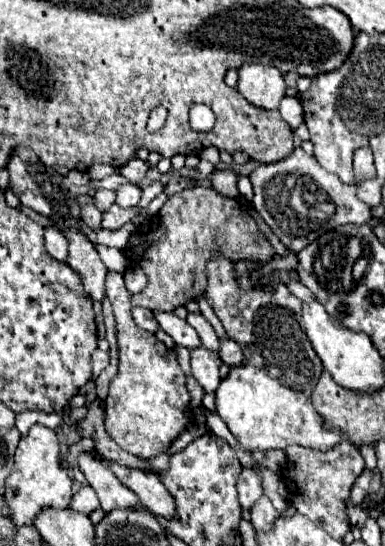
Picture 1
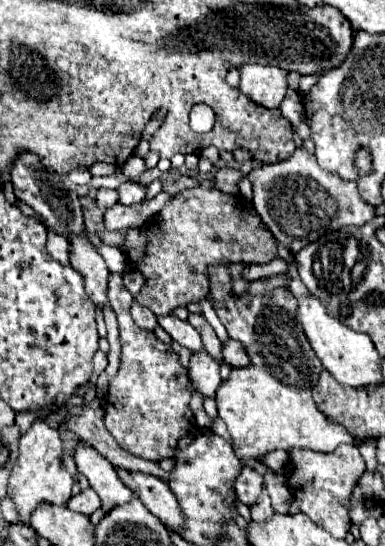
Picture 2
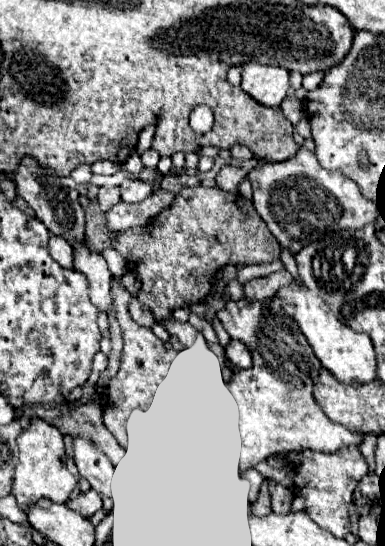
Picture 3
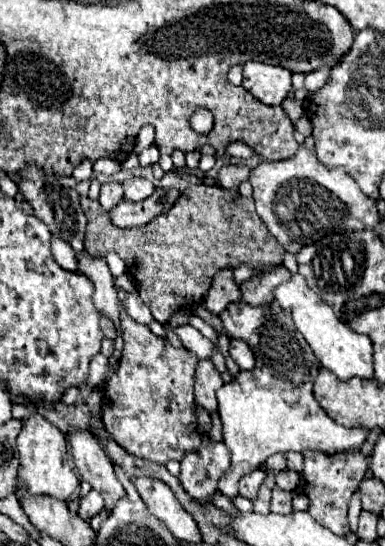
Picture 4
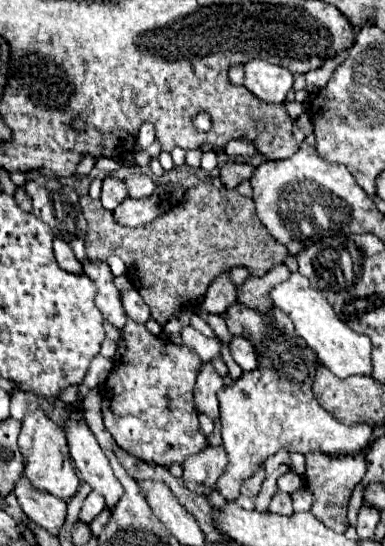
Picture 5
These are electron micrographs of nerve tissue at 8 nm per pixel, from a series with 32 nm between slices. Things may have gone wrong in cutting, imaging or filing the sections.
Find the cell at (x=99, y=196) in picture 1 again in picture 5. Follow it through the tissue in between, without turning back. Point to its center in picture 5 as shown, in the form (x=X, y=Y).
(x=114, y=190)

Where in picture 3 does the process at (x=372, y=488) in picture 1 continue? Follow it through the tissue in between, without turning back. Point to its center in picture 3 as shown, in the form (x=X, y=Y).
(x=371, y=494)

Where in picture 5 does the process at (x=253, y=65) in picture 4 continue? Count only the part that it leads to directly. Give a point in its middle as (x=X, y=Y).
(x=272, y=85)

